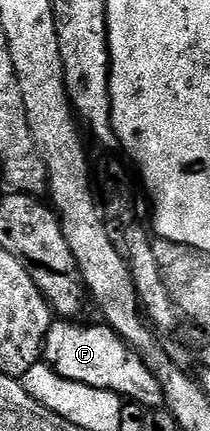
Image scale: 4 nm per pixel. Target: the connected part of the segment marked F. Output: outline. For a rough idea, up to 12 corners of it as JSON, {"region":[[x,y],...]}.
{"region":[[54,321],[44,362],[59,377],[146,409],[155,372],[108,325]]}

